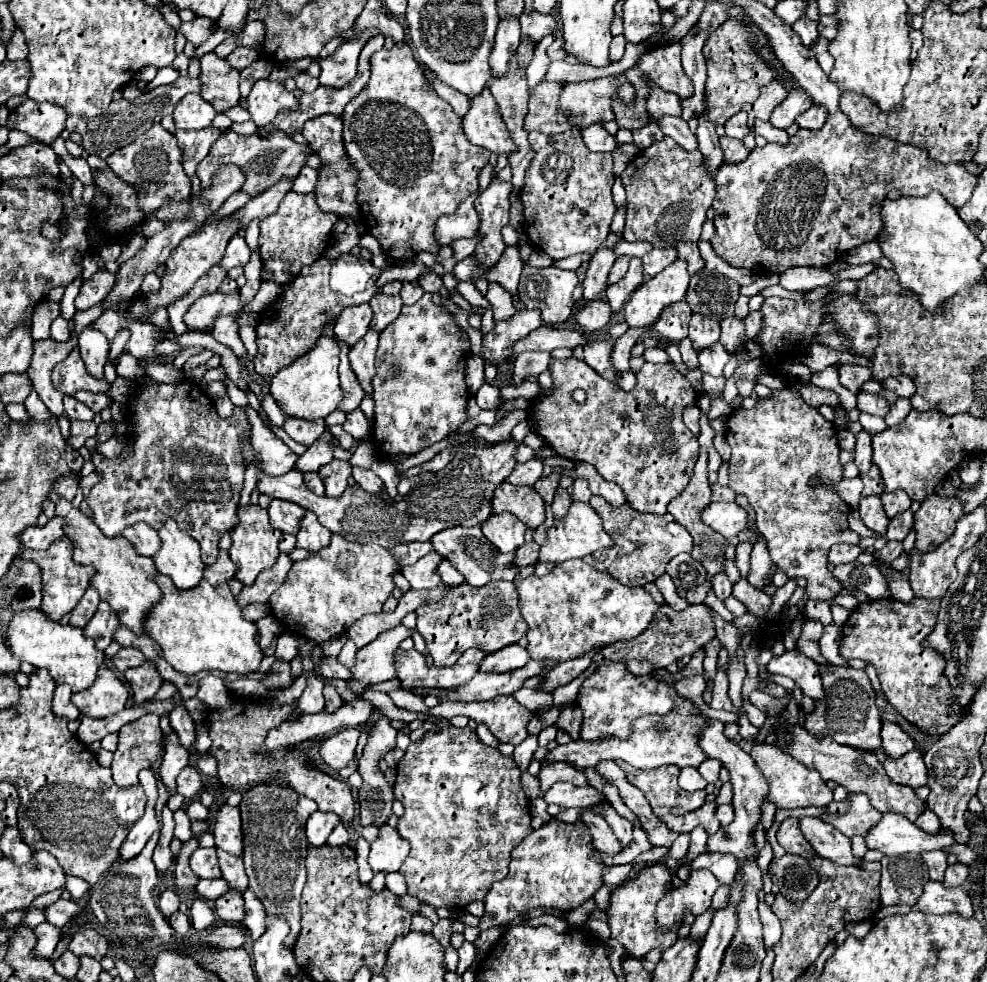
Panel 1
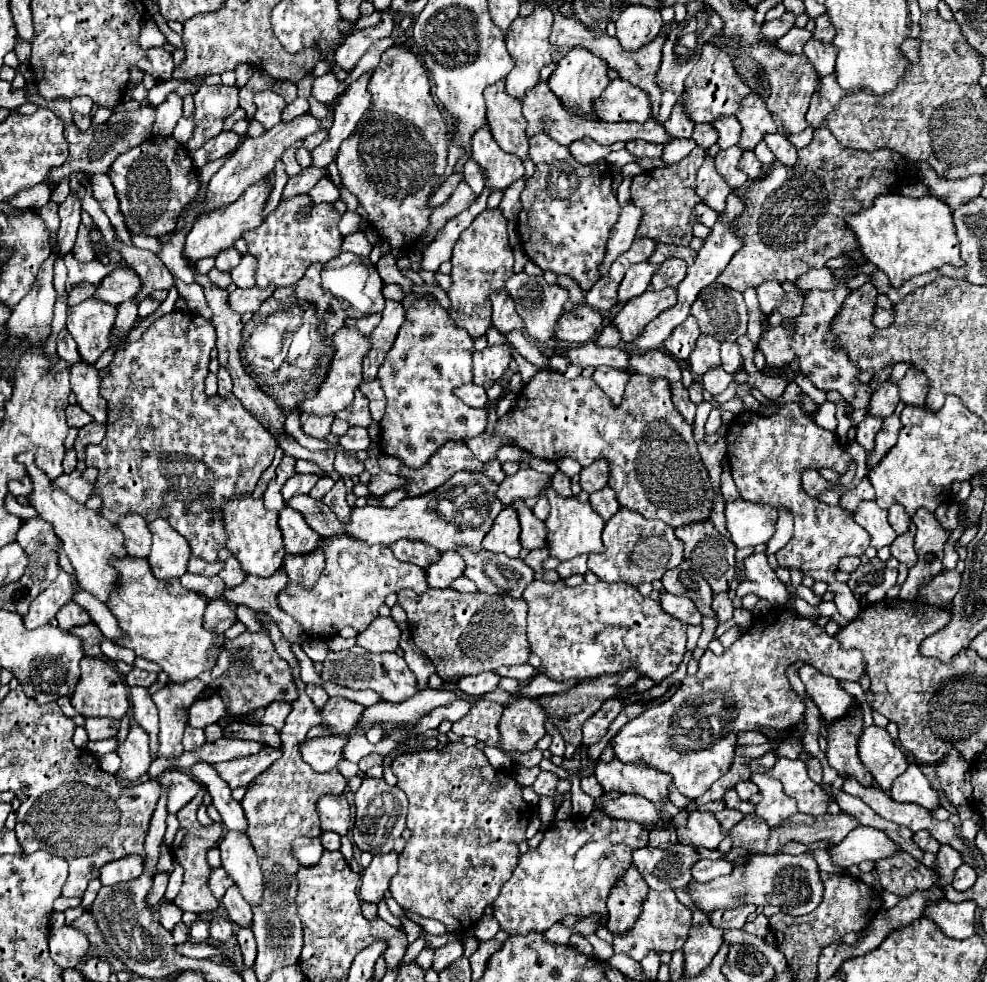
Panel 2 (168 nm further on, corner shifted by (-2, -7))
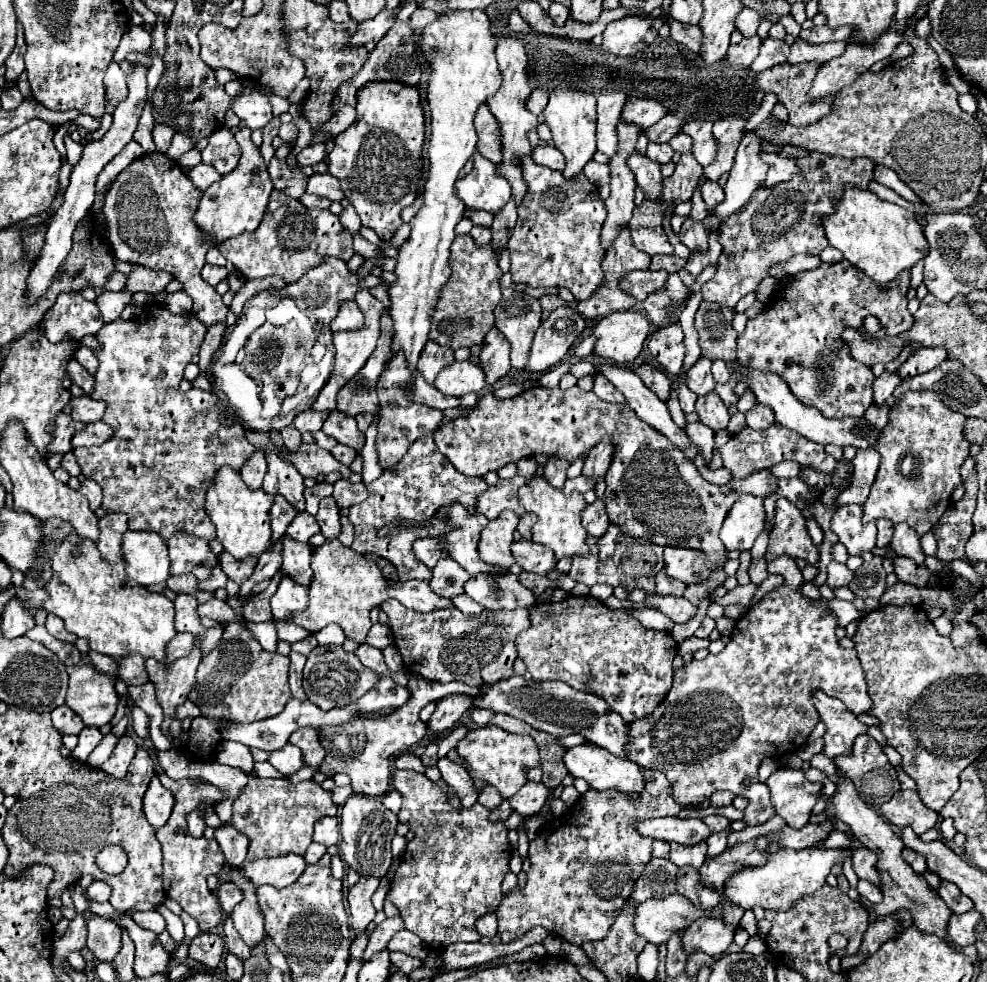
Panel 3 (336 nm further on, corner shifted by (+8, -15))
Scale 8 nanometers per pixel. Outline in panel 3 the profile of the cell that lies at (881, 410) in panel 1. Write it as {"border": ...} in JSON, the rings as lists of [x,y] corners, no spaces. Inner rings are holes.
{"border":[[[885,371],[883,375],[879,375],[873,383],[873,391],[875,391],[875,403],[877,407],[885,405],[887,399],[891,397],[891,393],[895,391],[895,387],[901,383],[901,377],[897,377],[895,373],[889,373]]]}

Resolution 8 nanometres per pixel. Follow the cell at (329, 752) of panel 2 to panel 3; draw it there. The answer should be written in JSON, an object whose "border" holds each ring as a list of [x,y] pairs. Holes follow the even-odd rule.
{"border":[[[287,743],[281,751],[271,751],[269,753],[269,763],[281,773],[281,775],[293,775],[299,769],[305,767],[303,763],[303,753],[299,751],[297,745]]]}

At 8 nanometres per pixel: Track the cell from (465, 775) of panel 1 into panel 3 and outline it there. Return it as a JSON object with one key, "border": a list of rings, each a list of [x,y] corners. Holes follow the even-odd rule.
{"border":[[[395,769],[391,777],[391,787],[403,795],[403,805],[399,809],[399,823],[409,825],[415,837],[407,843],[405,853],[401,855],[401,865],[395,871],[391,881],[387,901],[391,901],[399,911],[405,927],[419,935],[429,949],[443,949],[457,941],[479,941],[475,929],[477,917],[491,913],[501,903],[501,881],[509,871],[511,843],[507,839],[505,821],[489,821],[489,815],[495,809],[487,809],[481,803],[473,807],[455,809],[447,797],[449,785],[445,779],[431,781],[417,771]]]}

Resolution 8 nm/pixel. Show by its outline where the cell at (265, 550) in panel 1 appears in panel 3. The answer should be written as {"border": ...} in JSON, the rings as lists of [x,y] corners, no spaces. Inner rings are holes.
{"border":[[[221,467],[215,485],[207,491],[205,499],[207,499],[205,511],[211,523],[217,527],[217,541],[235,559],[261,557],[265,551],[273,547],[269,525],[269,507],[273,503],[273,497],[269,493],[265,493],[263,489],[251,491],[237,471],[233,471],[231,467]]]}

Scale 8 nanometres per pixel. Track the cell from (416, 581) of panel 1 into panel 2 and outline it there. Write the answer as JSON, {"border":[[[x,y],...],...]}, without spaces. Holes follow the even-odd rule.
{"border":[[[445,551],[437,563],[427,567],[429,587],[445,589],[463,575],[463,559],[457,551]]]}

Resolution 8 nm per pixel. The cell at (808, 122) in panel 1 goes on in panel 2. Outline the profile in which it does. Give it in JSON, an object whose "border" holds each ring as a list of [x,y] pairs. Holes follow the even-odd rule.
{"border":[[[835,73],[819,79],[819,85],[809,103],[807,123],[811,127],[819,127],[821,123],[825,123],[827,115],[833,111],[833,107],[839,103],[843,95],[845,95],[845,89],[841,89],[839,83],[835,81]]]}

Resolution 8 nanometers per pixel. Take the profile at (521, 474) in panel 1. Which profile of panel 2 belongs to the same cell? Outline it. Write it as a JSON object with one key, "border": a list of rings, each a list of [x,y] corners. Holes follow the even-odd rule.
{"border":[[[519,469],[515,475],[505,477],[505,481],[497,489],[497,499],[503,505],[511,505],[517,499],[537,497],[549,483],[549,475],[533,471],[533,469]]]}

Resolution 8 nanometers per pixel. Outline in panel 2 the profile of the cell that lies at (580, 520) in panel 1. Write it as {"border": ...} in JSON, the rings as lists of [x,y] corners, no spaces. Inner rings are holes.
{"border":[[[553,487],[545,489],[545,497],[551,503],[551,513],[545,519],[551,557],[557,557],[559,561],[567,561],[567,559],[573,559],[573,557],[583,555],[583,553],[589,555],[589,553],[601,553],[603,551],[601,531],[605,527],[605,521],[597,511],[593,511],[593,507],[589,503],[581,503],[577,497],[563,499],[553,491]]]}

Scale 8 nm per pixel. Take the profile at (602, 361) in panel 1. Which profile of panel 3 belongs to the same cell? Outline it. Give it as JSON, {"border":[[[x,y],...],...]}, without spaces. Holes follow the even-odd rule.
{"border":[[[595,375],[595,385],[593,385],[593,393],[609,403],[625,403],[625,397],[603,377],[603,375]]]}

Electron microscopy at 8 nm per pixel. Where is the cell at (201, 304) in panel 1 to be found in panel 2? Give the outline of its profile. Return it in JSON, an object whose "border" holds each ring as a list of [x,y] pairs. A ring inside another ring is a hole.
{"border":[[[269,283],[269,287],[259,289],[259,287],[251,287],[251,289],[235,289],[229,295],[229,303],[237,313],[255,313],[259,311],[261,303],[275,291],[275,283]]]}

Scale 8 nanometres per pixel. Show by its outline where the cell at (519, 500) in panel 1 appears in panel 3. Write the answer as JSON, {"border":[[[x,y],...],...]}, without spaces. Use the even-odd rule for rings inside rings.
{"border":[[[519,539],[511,545],[511,553],[513,553],[515,561],[525,571],[531,571],[531,573],[537,573],[537,575],[549,573],[551,569],[555,569],[555,563],[557,563],[553,551],[549,551],[549,547],[535,543],[535,541]]]}

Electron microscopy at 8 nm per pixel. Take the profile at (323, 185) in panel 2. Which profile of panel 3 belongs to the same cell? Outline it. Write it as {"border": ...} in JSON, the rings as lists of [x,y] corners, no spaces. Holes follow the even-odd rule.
{"border":[[[303,195],[301,199],[299,199],[307,209],[327,209],[329,205],[331,205],[331,201],[329,199],[325,199],[325,197],[319,197],[319,195]]]}

